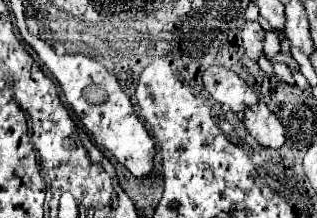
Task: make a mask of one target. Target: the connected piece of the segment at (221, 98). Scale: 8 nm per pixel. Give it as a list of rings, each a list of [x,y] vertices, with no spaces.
[[[221,66],[207,68],[203,72],[203,84],[207,92],[215,96],[219,104],[231,108],[231,112],[243,112],[251,104],[259,102],[257,92],[253,92],[243,78]]]

